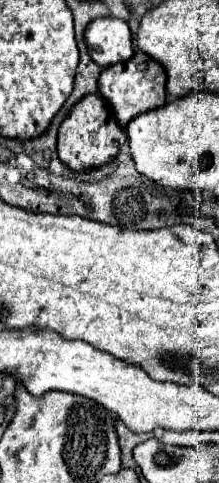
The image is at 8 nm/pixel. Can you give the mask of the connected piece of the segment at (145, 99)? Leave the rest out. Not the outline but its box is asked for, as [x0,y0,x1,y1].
[98,51,166,127]

